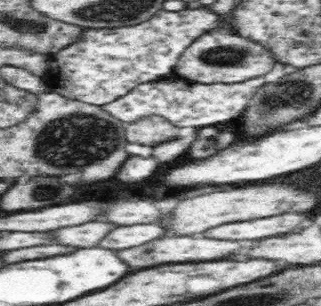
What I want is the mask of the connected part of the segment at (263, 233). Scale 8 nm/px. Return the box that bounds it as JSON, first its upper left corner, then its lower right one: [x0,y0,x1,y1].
[203,214,305,240]

